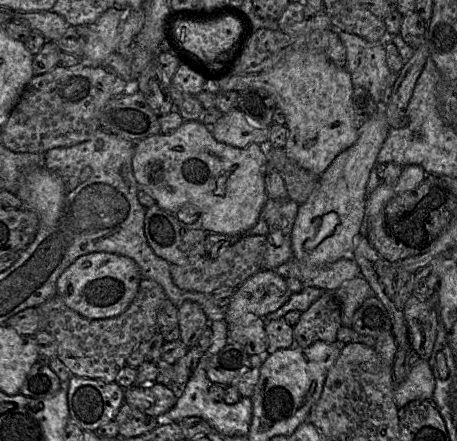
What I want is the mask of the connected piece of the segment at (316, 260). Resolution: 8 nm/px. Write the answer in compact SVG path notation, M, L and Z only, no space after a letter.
M388 99L377 103L375 114L358 130L357 141L342 151L319 176L317 186L308 199L299 205L291 232L293 258L322 266L348 257L360 234L365 235L366 185L371 169L390 131L386 110Z

